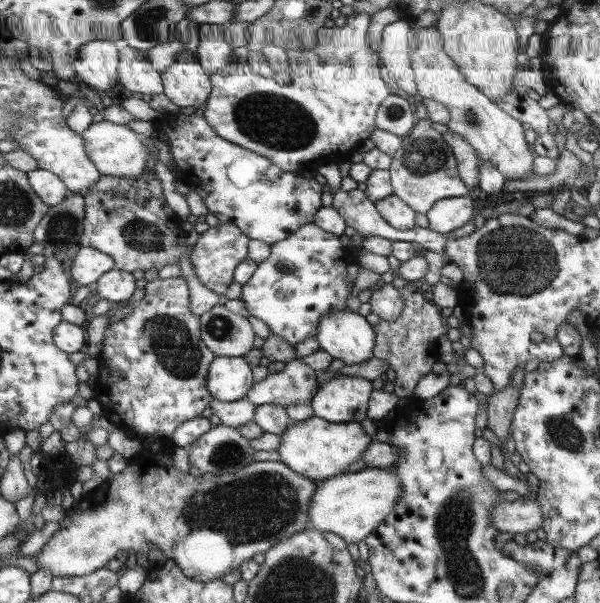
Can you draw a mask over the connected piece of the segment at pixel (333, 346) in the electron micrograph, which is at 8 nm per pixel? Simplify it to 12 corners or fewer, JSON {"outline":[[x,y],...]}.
{"outline":[[351,310],[322,315],[320,350],[345,365],[373,358],[371,325]]}

